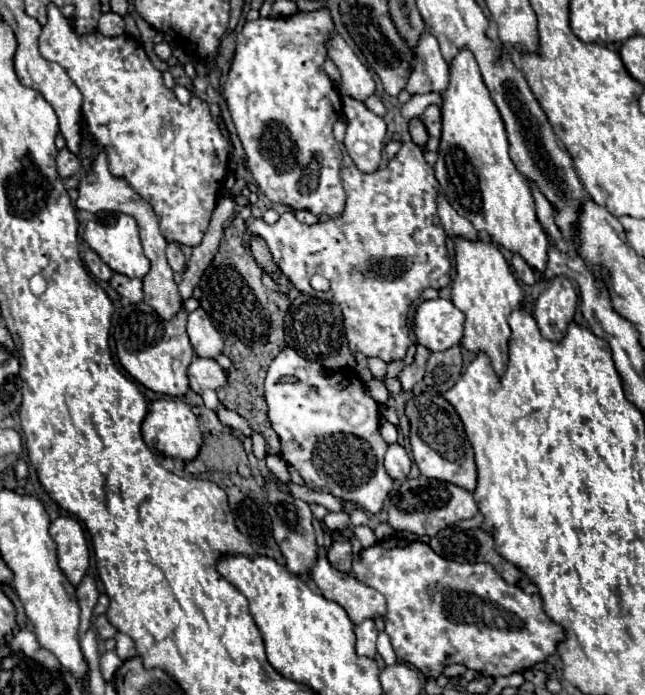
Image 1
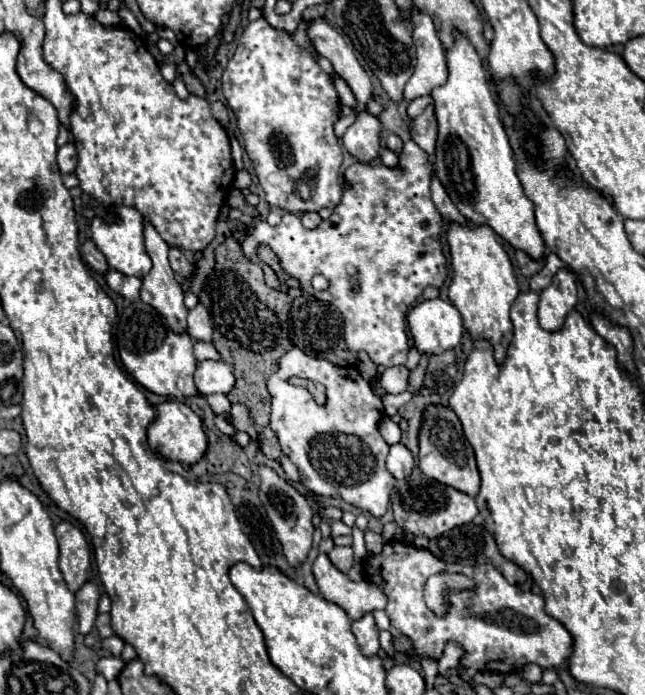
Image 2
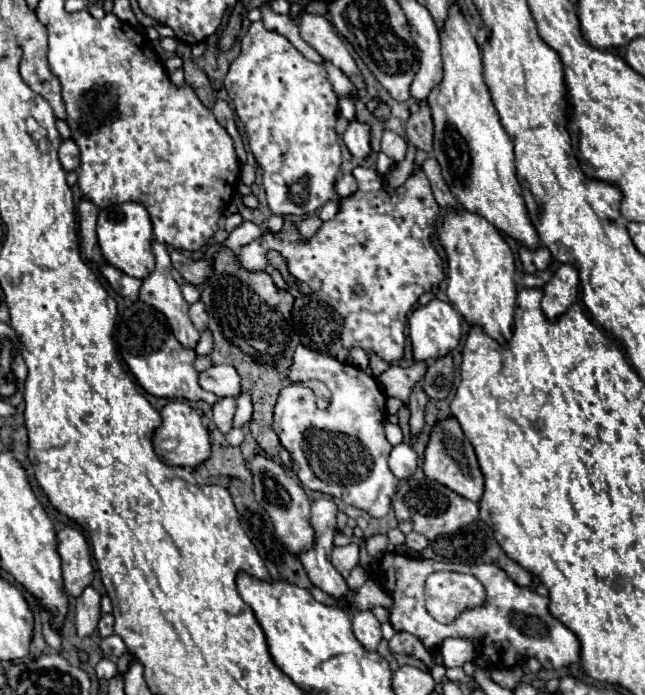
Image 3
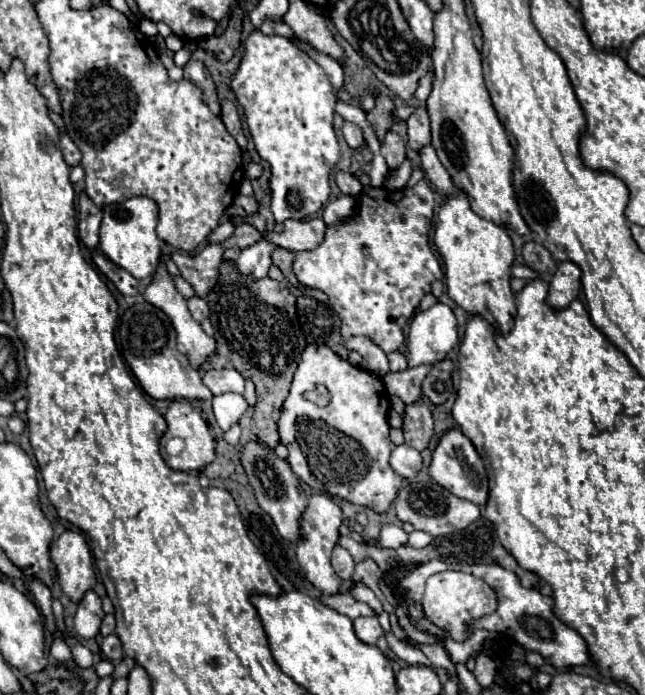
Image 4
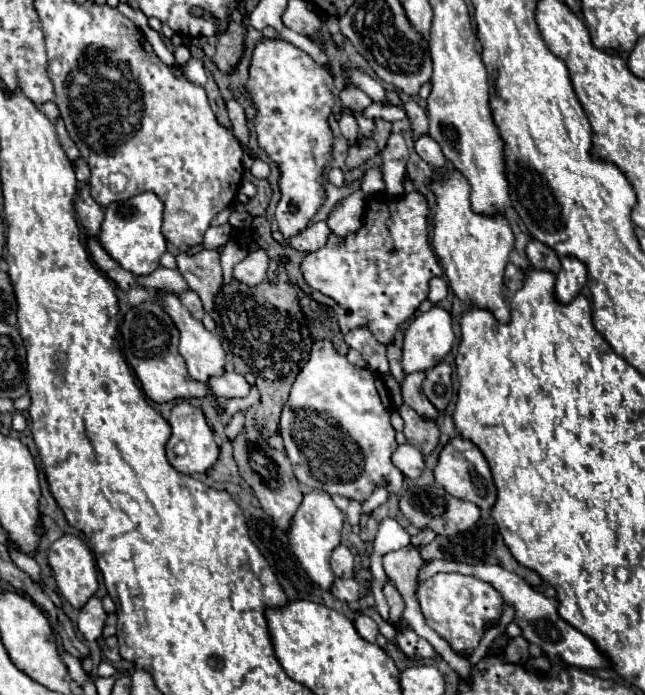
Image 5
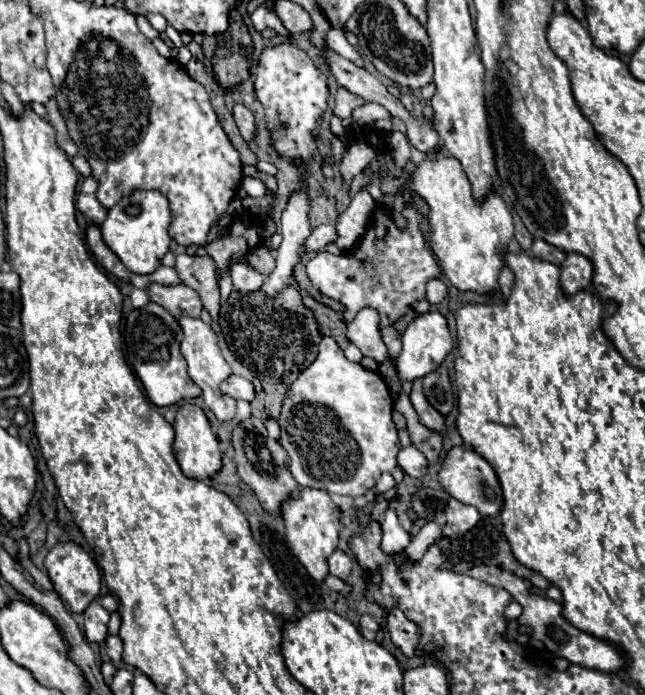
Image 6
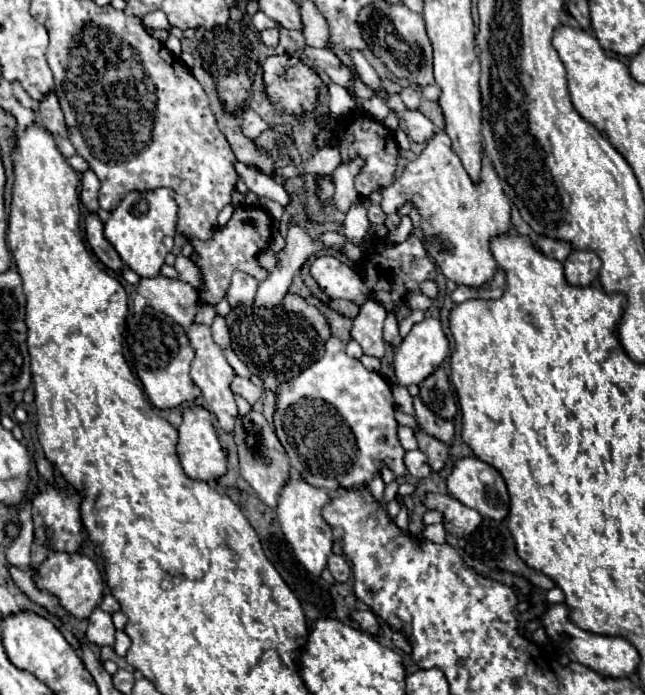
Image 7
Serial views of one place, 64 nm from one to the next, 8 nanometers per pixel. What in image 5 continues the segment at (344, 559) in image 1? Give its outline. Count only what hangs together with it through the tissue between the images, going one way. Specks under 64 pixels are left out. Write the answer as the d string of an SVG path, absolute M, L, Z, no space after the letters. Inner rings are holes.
M342 544L336 546L334 552L332 552L330 564L332 564L332 570L338 578L352 578L352 574L354 574L354 556L352 556L350 548L346 548Z

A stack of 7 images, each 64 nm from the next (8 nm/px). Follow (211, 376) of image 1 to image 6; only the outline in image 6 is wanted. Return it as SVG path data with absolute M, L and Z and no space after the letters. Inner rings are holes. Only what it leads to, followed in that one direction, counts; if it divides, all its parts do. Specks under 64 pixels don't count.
M236 374L228 376L228 378L220 384L220 390L222 390L226 396L234 398L234 400L248 400L248 402L254 400L254 386L252 386L252 382L246 380L246 378L242 378L242 376L236 376Z

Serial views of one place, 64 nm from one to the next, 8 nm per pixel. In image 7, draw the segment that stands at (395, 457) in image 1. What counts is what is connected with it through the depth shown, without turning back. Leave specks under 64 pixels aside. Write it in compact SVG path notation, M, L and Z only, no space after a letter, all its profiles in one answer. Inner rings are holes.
M420 450L406 452L406 454L404 454L404 466L406 466L406 470L408 470L414 478L426 478L426 476L430 476L430 472L432 472L432 468L428 466L428 460L426 460L424 452L420 452Z

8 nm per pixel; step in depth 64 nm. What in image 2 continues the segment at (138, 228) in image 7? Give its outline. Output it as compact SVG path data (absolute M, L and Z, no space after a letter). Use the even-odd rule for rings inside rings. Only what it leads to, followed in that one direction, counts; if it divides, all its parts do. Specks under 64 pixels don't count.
M110 206L96 210L92 222L90 222L90 240L96 244L96 248L106 256L110 268L126 274L126 276L138 276L144 278L150 268L152 260L148 260L144 238L142 238L144 222L142 214L136 208L130 206Z

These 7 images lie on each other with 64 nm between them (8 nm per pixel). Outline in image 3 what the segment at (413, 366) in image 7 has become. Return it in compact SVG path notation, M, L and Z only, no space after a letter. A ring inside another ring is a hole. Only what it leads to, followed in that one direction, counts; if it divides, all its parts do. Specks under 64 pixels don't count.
M438 298L430 300L426 306L418 306L410 318L408 318L408 332L410 332L410 340L412 340L412 350L414 350L414 360L422 362L422 360L432 360L432 358L440 358L446 356L448 352L452 352L462 336L462 326L460 326L460 314L456 312L456 308L450 302L442 302Z

